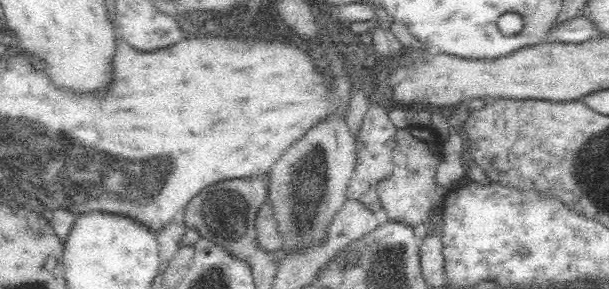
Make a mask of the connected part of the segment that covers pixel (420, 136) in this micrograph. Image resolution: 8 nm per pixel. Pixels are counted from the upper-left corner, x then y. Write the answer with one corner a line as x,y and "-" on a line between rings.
413,122
398,130
396,146
391,154
390,176
377,184
378,196
391,221
413,222
416,226
435,206
444,204
452,186
439,183
437,172
443,150
444,140
433,128

